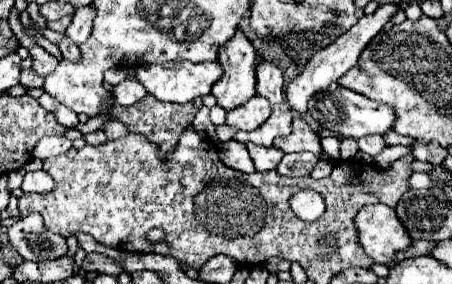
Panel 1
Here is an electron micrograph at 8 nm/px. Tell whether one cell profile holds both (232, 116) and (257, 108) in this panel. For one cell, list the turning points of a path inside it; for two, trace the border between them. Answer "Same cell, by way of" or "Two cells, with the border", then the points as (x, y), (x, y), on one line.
Same cell, by way of (245, 113)

